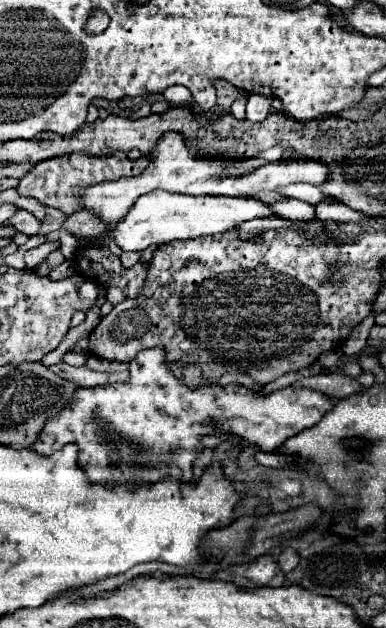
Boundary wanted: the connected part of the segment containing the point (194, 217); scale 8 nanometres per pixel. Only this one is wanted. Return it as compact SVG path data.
M152 190L136 200L132 210L124 216L124 222L114 228L112 240L122 250L142 252L148 246L172 242L172 240L188 240L206 234L222 234L228 228L240 226L246 220L272 216L270 208L258 200L250 198L228 198L228 196L192 196L182 192L166 192Z

